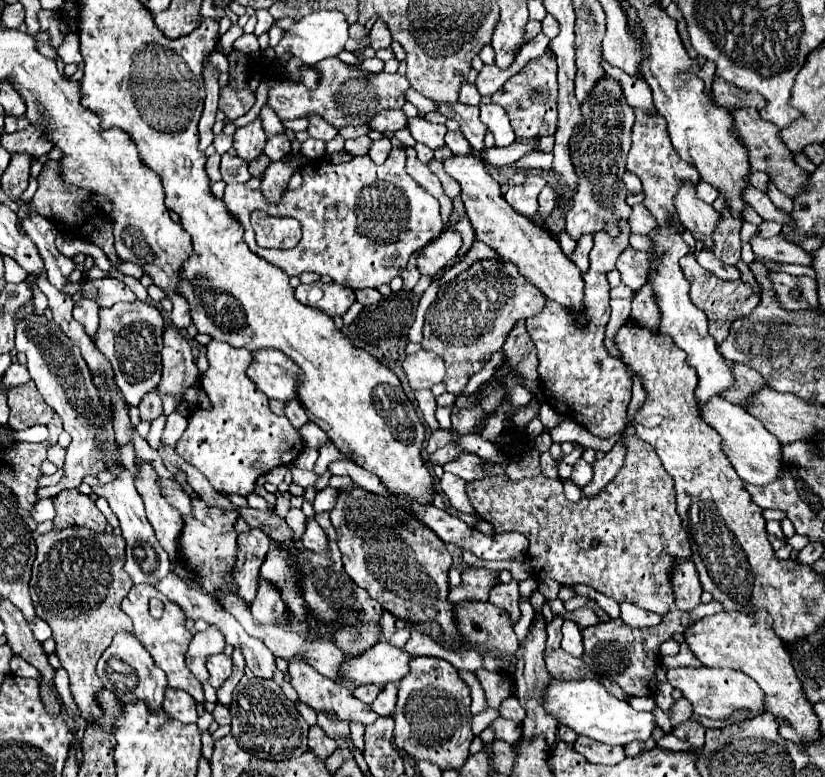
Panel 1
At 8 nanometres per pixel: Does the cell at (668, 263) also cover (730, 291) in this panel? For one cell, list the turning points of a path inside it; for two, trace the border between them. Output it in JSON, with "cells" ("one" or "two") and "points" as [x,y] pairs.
{"cells":"two","points":[[692,252],[686,254],[679,263],[684,271],[684,276],[688,279],[691,286],[689,291],[690,298],[706,314],[708,325]]}

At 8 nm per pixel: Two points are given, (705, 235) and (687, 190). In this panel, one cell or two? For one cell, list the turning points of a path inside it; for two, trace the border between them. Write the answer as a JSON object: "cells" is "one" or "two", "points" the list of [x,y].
{"cells":"one","points":[[695,213]]}

